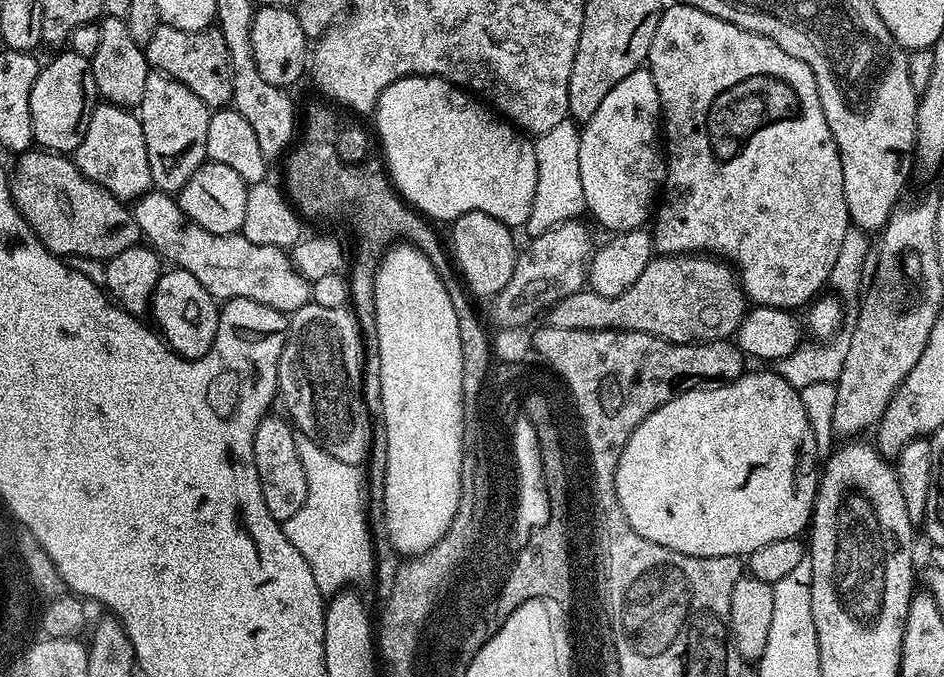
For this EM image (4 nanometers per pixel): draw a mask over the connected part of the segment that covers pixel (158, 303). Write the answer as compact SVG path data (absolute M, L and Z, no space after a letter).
M173 267L171 271L165 271L156 283L156 293L152 296L150 313L152 312L153 318L156 319L155 327L159 335L173 352L183 356L185 360L198 360L210 351L212 343L216 340L216 332L220 329L220 308L213 296L202 286L202 282L194 278L194 274L190 274L185 268L178 267Z

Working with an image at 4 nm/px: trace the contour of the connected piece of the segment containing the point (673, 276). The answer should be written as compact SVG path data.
M700 256L665 257L649 260L638 281L621 295L605 297L587 289L580 289L564 297L546 314L549 327L556 329L586 329L588 331L623 331L649 333L672 344L708 343L735 335L748 310L743 287L723 263L710 262Z

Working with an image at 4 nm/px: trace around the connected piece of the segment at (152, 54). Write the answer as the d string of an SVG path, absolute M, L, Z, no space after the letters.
M161 23L160 28L154 30L154 38L150 38L150 42L146 45L146 55L153 69L159 70L172 80L183 82L191 92L198 94L198 98L202 98L202 102L208 105L209 109L219 110L231 101L232 67L228 65L228 47L219 27L209 26L197 32L191 32L190 30L178 30L174 26Z

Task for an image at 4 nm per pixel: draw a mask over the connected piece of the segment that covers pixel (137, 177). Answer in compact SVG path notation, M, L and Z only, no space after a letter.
M97 103L86 134L75 150L74 163L86 179L100 184L117 200L135 202L147 192L153 191L150 162L146 154L146 138L142 134L139 115L116 104Z

